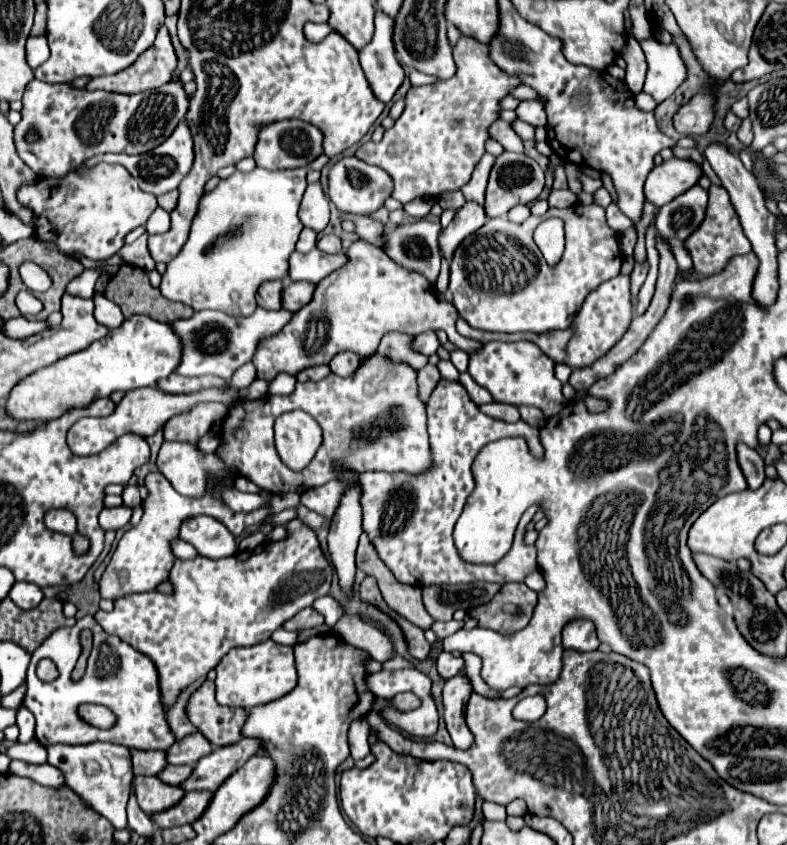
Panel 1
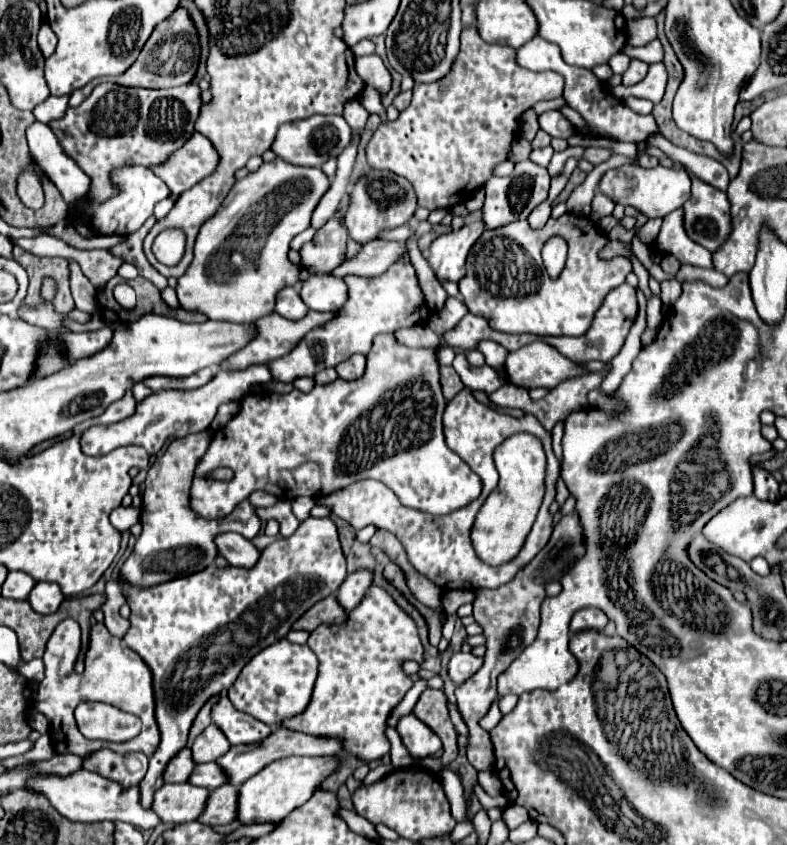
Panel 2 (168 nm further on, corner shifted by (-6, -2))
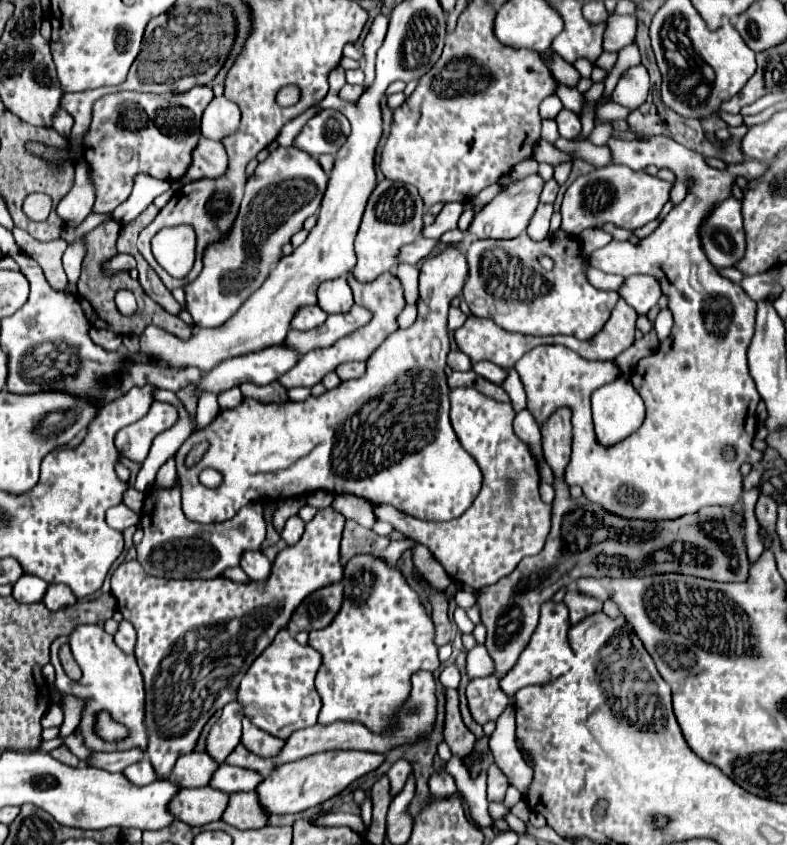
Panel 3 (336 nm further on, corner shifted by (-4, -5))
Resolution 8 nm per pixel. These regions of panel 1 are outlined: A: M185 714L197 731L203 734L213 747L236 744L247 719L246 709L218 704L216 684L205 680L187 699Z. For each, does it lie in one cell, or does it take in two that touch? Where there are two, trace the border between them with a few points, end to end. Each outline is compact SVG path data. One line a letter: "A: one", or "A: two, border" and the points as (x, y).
A: one

